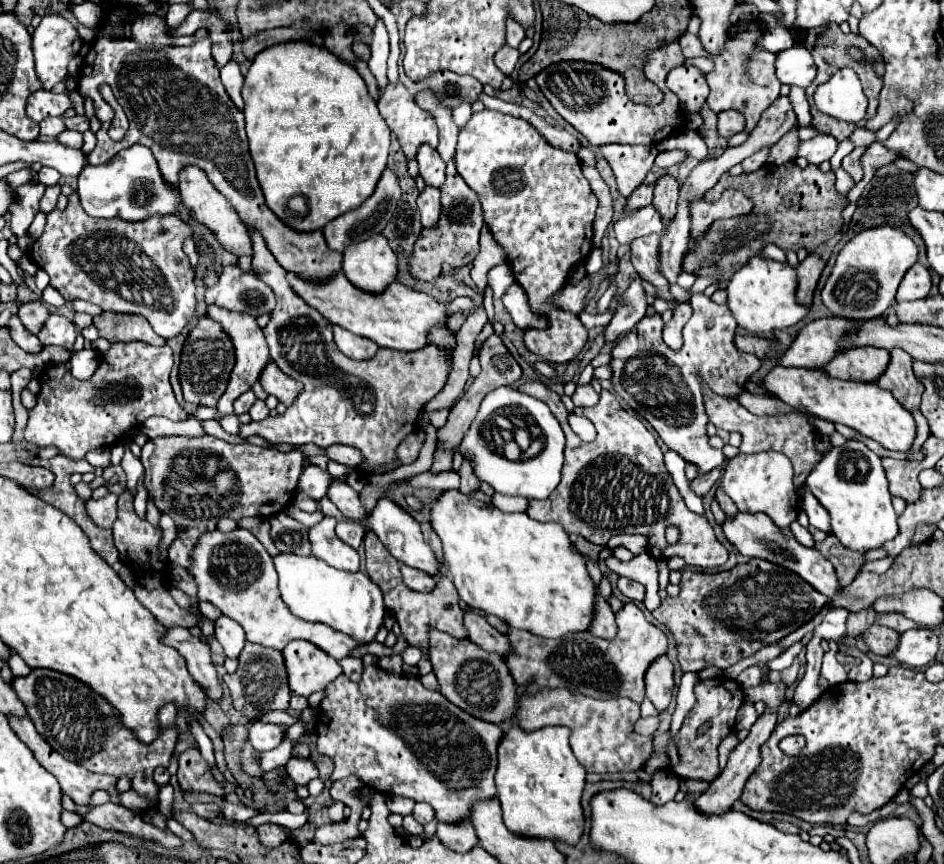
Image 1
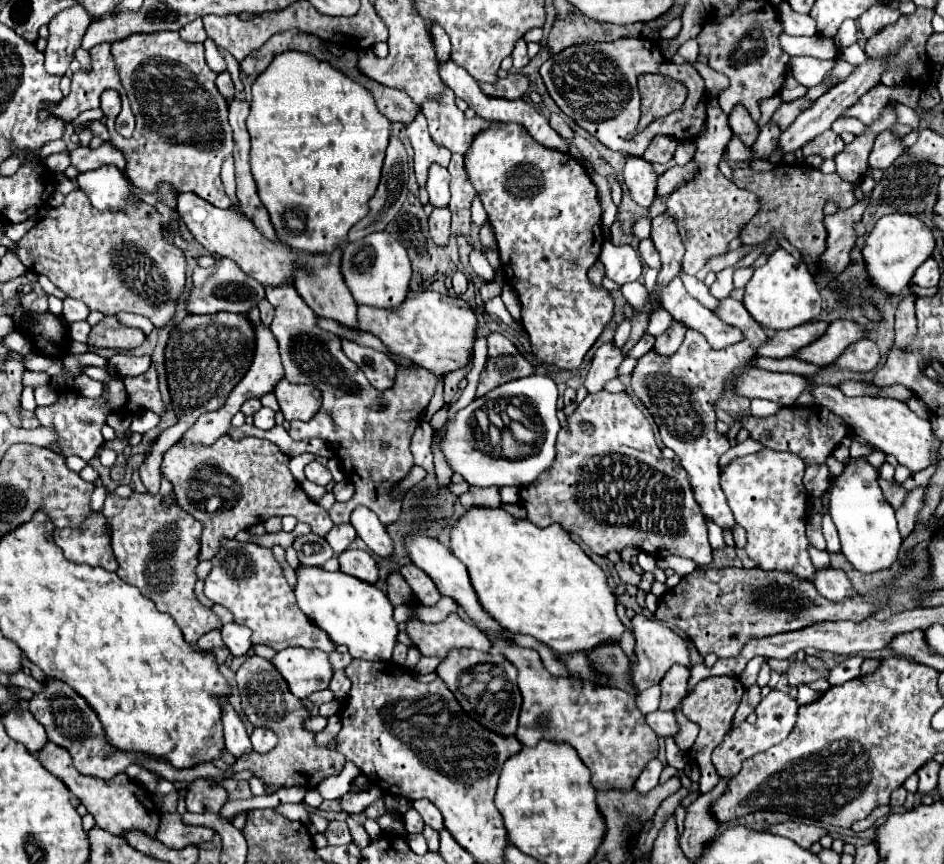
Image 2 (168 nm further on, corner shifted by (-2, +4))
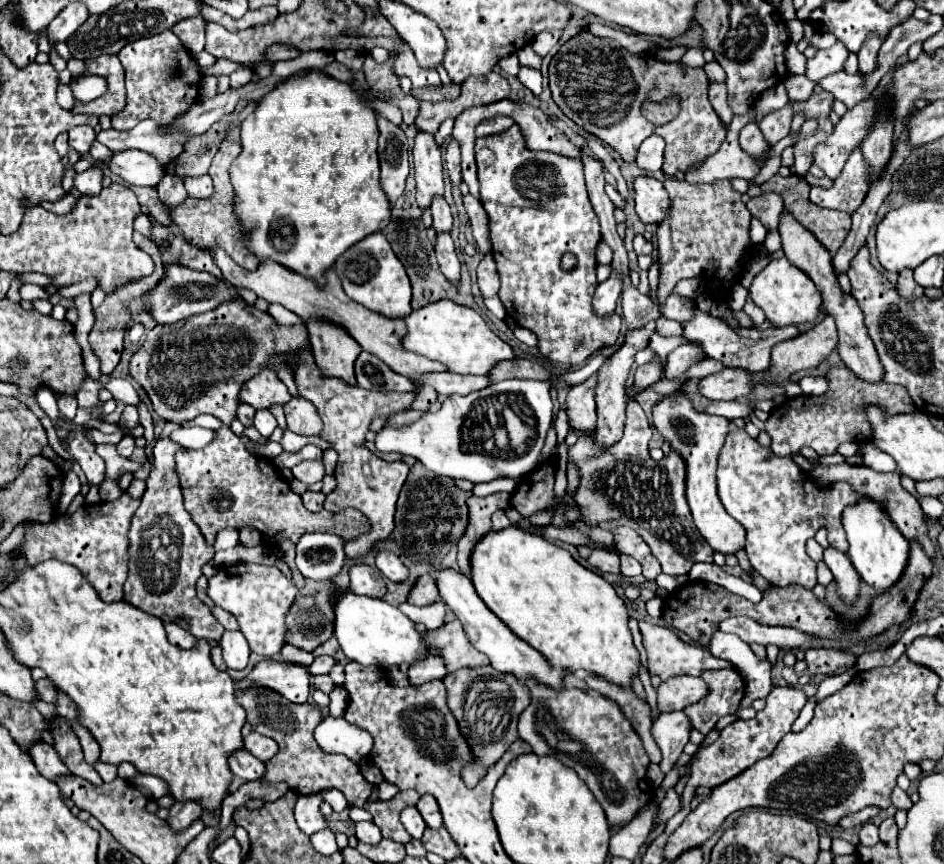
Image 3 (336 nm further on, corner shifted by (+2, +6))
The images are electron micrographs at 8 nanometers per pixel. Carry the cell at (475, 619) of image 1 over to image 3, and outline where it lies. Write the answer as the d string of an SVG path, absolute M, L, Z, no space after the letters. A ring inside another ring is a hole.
M541 681L523 683L531 691L531 703L519 717L519 737L531 745L533 753L555 755L563 765L575 769L601 803L609 825L629 823L653 797L651 785L645 783L651 761L641 745L641 737L637 737L637 731L629 725L619 705L577 687L549 689L549 685L541 685ZM563 733L575 741L579 749L563 747Z

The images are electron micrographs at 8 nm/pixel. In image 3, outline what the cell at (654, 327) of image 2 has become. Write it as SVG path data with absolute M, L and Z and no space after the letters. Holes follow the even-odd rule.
M661 317L661 319L657 319L657 333L663 335L663 337L671 337L671 335L679 335L681 337L683 329L681 329L681 325L677 321Z

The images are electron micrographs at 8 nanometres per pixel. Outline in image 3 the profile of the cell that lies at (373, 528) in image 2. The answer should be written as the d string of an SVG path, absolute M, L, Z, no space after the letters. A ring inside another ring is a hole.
M377 549L375 561L377 561L377 569L379 569L387 579L391 579L391 581L395 581L395 583L405 581L407 575L409 575L409 571L407 571L407 567L401 563L401 559L399 559L395 553L387 551L387 549Z

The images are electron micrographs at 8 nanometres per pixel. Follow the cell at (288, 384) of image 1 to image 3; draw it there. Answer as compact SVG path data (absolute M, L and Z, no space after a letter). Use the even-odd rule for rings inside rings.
M291 397L291 401L283 405L283 411L289 431L299 435L319 435L323 423L311 401L305 401L303 397Z

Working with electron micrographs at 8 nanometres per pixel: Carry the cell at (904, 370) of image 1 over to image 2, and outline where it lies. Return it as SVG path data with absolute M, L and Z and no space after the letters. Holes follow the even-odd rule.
M907 293L897 307L895 319L897 319L897 327L895 327L895 343L897 347L905 347L907 343L911 343L913 335L915 335L915 293Z

